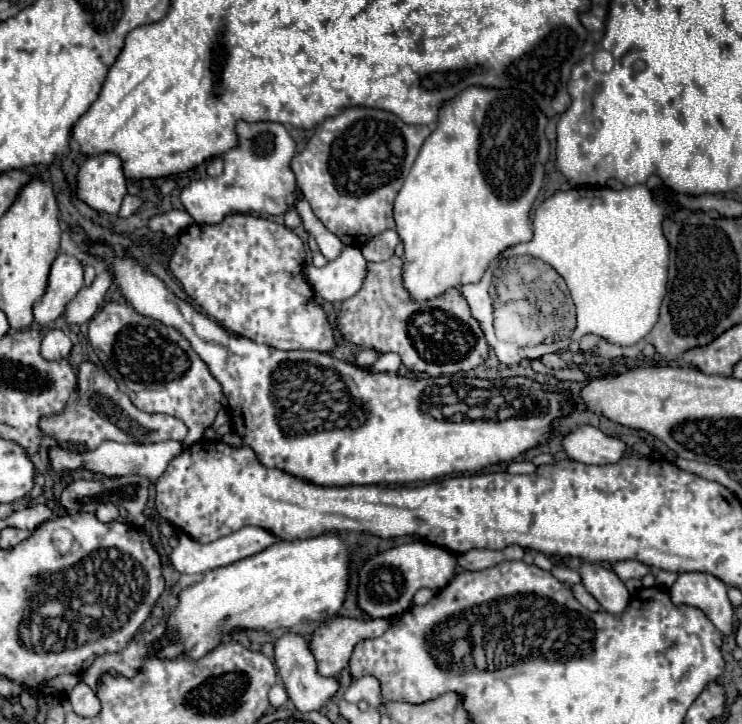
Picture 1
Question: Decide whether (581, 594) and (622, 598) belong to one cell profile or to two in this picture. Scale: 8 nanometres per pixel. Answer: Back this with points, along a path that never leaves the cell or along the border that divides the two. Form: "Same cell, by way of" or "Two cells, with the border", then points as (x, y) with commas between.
Two cells, with the border (581, 583), (586, 588), (586, 591), (600, 603), (601, 610)

